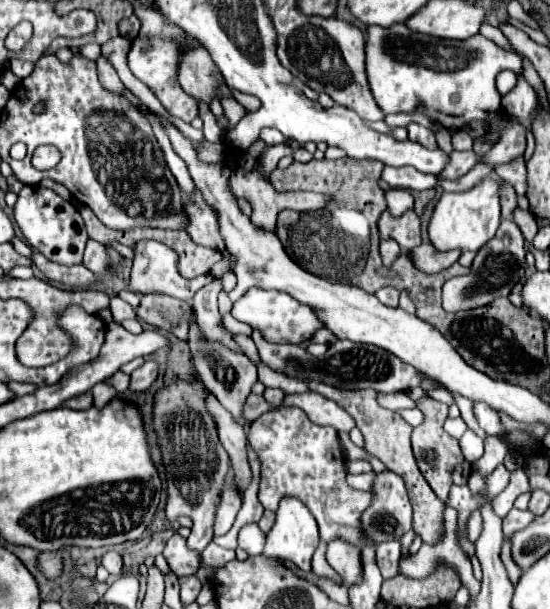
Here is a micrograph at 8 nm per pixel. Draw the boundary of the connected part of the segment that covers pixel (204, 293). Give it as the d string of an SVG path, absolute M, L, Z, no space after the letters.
M216 277L212 283L204 285L192 299L192 309L196 315L196 323L200 327L202 339L208 343L226 343L226 347L234 347L234 351L242 351L234 341L234 335L224 327L222 315L218 311L218 293L222 291L222 279Z

